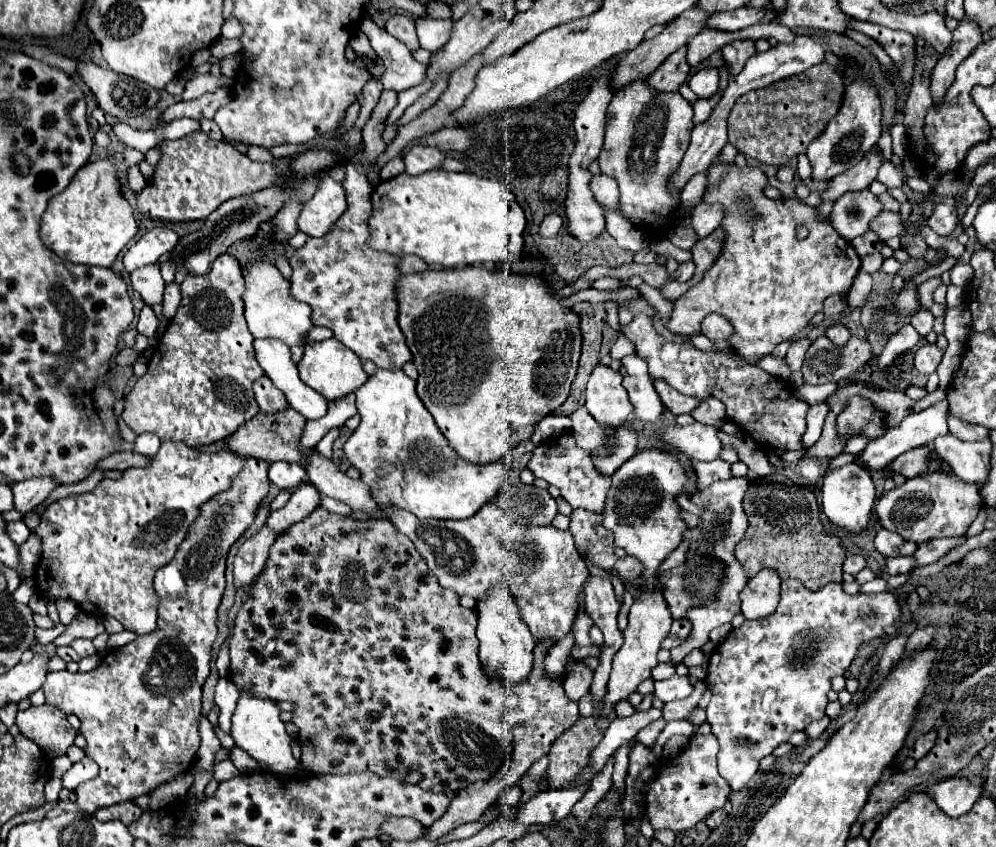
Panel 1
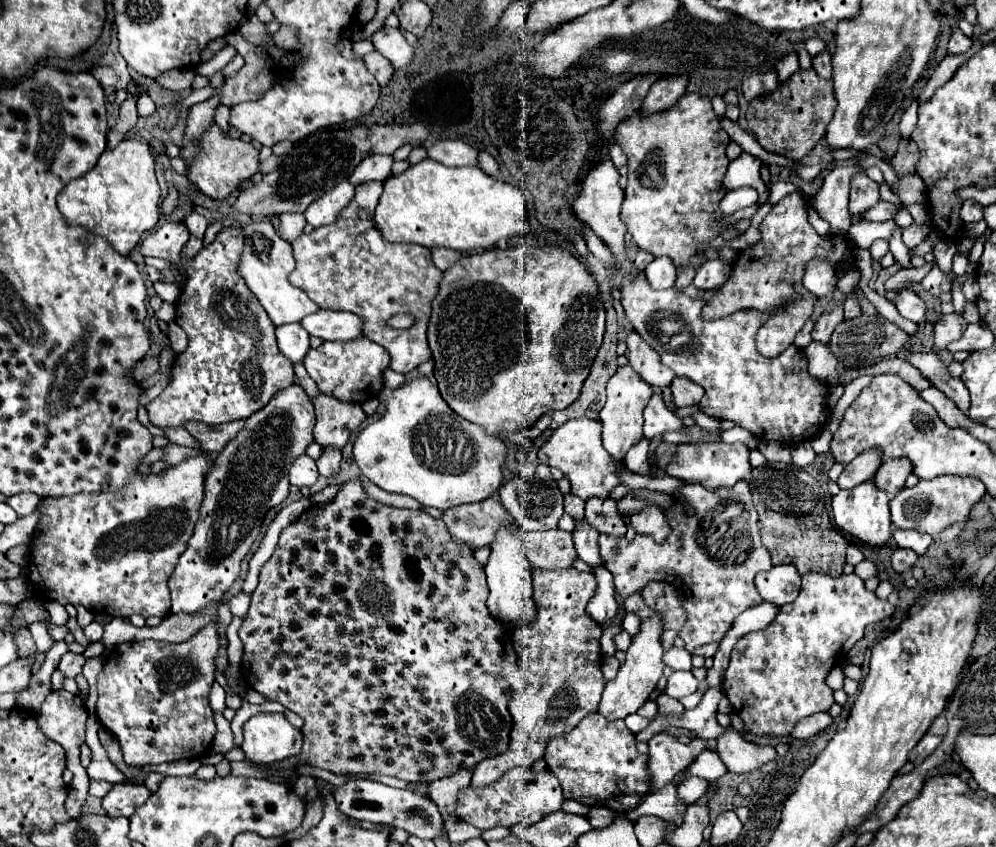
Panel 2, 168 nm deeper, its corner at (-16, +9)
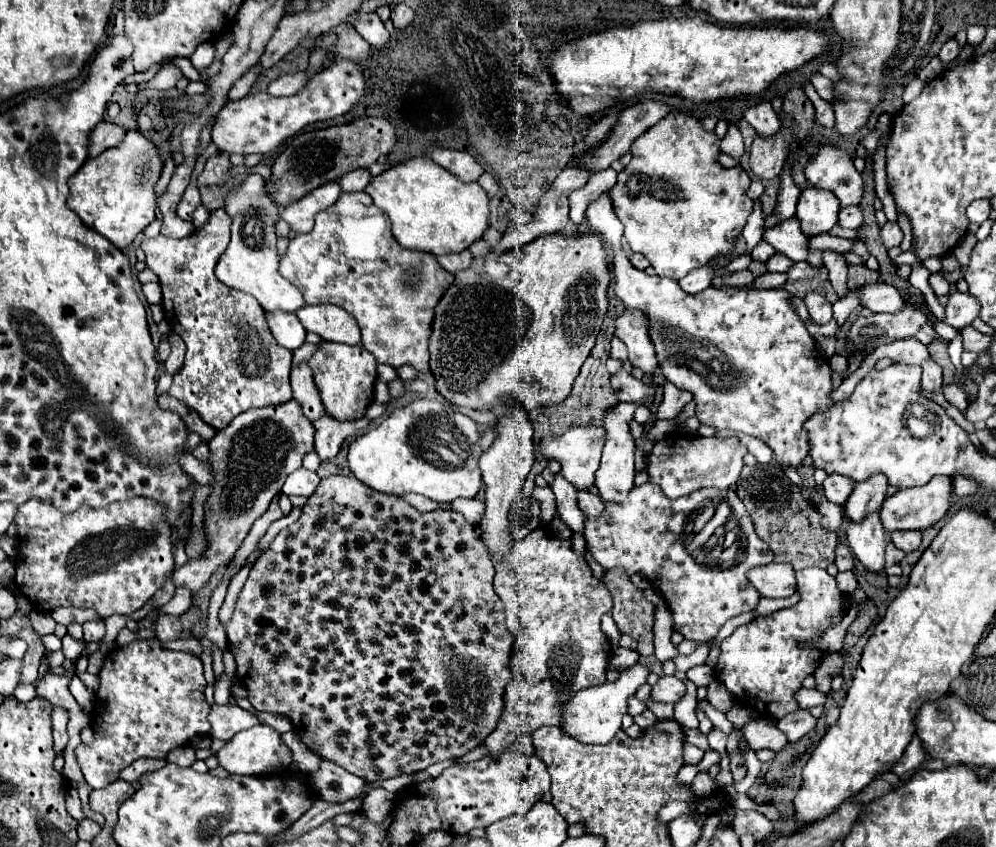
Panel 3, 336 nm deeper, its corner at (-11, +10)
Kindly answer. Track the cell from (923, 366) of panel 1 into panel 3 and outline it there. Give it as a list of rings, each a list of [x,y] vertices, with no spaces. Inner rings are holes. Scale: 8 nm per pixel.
[[[955,291],[949,297],[949,303],[945,307],[945,323],[947,325],[951,325],[955,329],[963,329],[977,315],[979,315],[979,301],[975,297],[971,297],[969,293]]]

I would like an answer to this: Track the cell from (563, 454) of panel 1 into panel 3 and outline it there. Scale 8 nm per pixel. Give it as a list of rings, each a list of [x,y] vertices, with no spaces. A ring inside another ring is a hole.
[[[571,427],[559,439],[543,439],[541,451],[561,463],[561,473],[569,483],[585,491],[595,483],[603,443],[605,431],[601,427]]]

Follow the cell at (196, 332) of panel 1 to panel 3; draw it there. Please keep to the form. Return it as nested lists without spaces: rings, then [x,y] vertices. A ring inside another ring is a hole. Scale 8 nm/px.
[[[217,209],[211,213],[209,221],[201,229],[195,229],[187,239],[171,239],[171,237],[157,235],[155,239],[141,243],[141,249],[147,255],[145,265],[151,271],[155,271],[155,275],[159,277],[159,285],[163,289],[165,321],[169,323],[171,331],[179,333],[187,345],[185,365],[177,375],[173,375],[173,385],[169,389],[169,395],[183,401],[189,409],[195,409],[201,415],[201,419],[217,431],[227,427],[235,415],[251,407],[281,405],[291,399],[291,385],[289,385],[291,351],[275,343],[267,327],[263,309],[259,307],[255,297],[225,287],[215,277],[213,271],[215,263],[229,245],[229,227],[231,227],[231,217],[223,209]],[[179,265],[183,265],[183,271],[177,271]]]

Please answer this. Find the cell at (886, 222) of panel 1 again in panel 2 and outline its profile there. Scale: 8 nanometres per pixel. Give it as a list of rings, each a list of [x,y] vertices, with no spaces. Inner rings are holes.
[[[878,202],[874,208],[870,208],[866,214],[864,214],[864,220],[874,220],[874,222],[884,222],[884,220],[894,220],[898,208],[890,202]]]

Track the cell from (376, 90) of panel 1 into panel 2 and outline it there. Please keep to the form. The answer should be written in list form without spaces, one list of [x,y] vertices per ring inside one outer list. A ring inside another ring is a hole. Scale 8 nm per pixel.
[[[378,52],[366,54],[366,56],[364,56],[364,64],[366,64],[366,68],[370,70],[370,74],[378,80],[380,86],[386,86],[386,84],[392,80],[392,74],[394,74],[392,64],[390,64],[384,56],[380,56]]]

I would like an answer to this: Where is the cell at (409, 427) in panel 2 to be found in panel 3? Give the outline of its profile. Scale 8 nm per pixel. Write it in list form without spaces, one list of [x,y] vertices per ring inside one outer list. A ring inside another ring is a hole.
[[[417,399],[403,409],[395,409],[381,425],[357,437],[349,447],[349,469],[367,487],[405,495],[419,493],[439,503],[451,503],[459,497],[475,497],[481,489],[479,471],[479,431],[475,421],[463,413],[451,411],[445,403]]]

